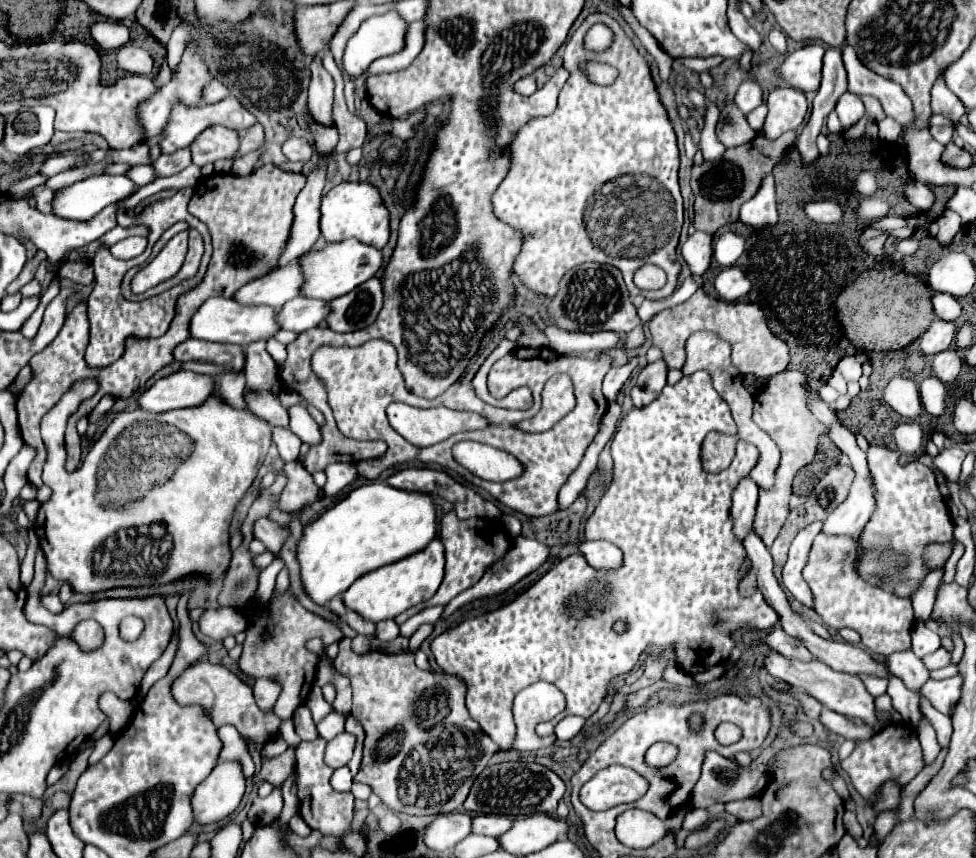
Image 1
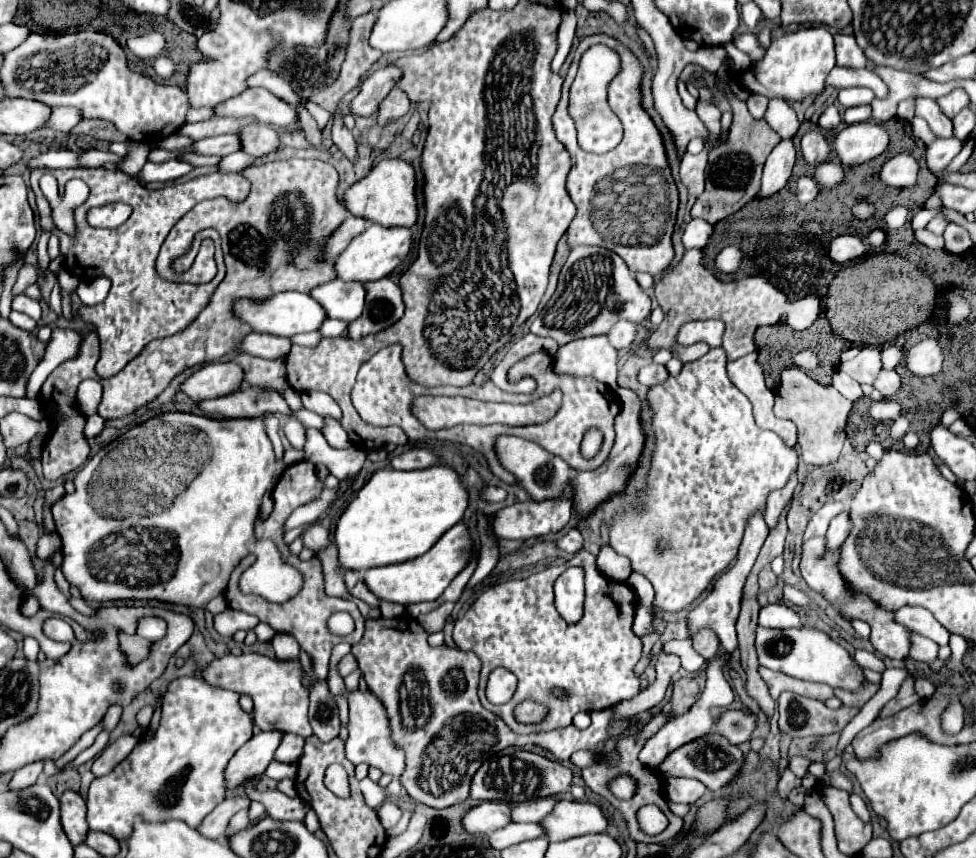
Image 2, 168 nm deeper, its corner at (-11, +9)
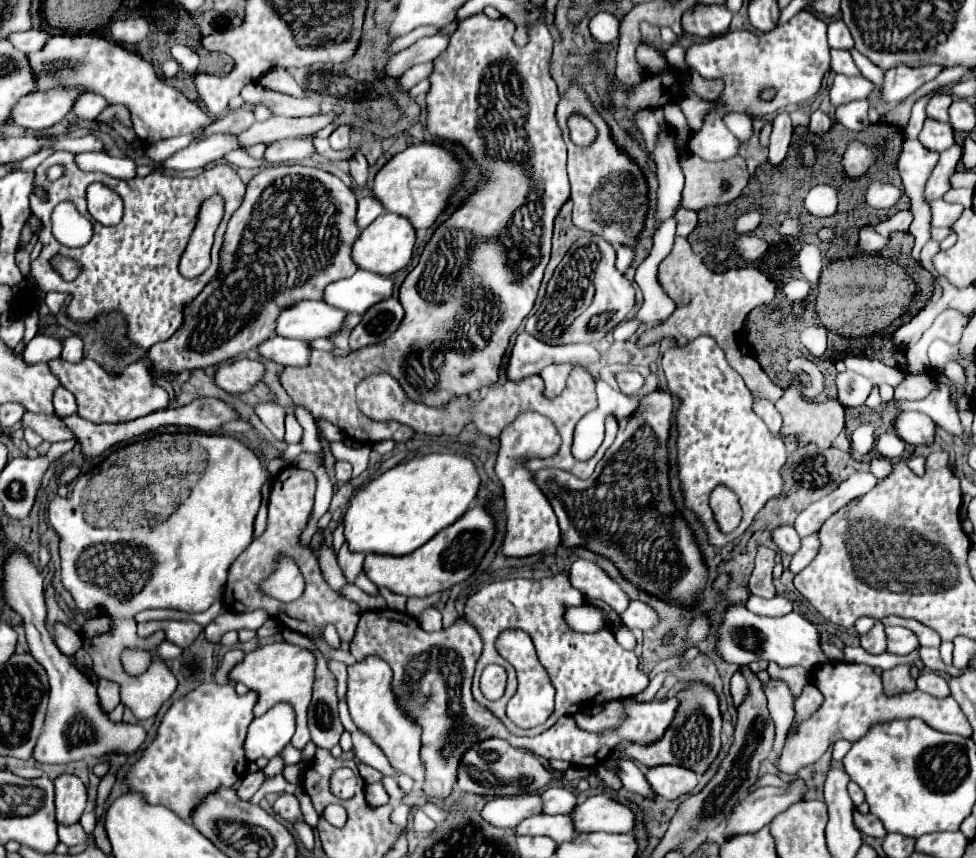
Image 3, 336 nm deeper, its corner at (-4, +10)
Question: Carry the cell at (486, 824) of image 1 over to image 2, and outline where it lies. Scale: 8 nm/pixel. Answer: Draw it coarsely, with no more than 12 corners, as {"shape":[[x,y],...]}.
{"shape":[[554,797],[512,806],[512,821],[539,822],[554,811]]}

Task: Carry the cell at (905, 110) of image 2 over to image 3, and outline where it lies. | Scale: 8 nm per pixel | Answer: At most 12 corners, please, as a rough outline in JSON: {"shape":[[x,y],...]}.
{"shape":[[937,64],[885,72],[883,98],[901,102],[943,68]]}

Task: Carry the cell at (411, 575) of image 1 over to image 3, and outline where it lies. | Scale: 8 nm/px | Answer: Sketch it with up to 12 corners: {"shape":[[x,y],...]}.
{"shape":[[469,508],[407,556],[367,554],[365,576],[431,596],[475,572],[493,518]]}

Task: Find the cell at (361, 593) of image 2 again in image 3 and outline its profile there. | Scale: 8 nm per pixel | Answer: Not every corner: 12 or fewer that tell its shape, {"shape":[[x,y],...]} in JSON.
{"shape":[[341,548],[337,560],[349,584],[363,570],[365,554]]}

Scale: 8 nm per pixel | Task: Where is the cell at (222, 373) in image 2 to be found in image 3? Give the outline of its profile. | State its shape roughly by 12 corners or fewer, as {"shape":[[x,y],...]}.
{"shape":[[241,358],[221,364],[213,382],[243,394],[261,382],[261,362]]}

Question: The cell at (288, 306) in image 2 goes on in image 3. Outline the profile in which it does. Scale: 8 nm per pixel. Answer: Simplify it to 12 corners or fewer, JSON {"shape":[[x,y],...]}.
{"shape":[[299,300],[279,312],[275,332],[285,338],[329,338],[343,310]]}

